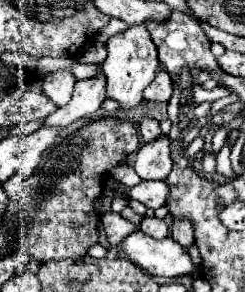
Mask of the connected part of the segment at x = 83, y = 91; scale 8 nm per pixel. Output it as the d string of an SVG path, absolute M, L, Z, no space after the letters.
M99 69L97 77L93 79L81 79L75 83L75 91L71 101L65 107L59 107L55 113L51 113L45 119L45 125L51 127L67 127L79 119L91 117L101 103L105 101L105 75Z

